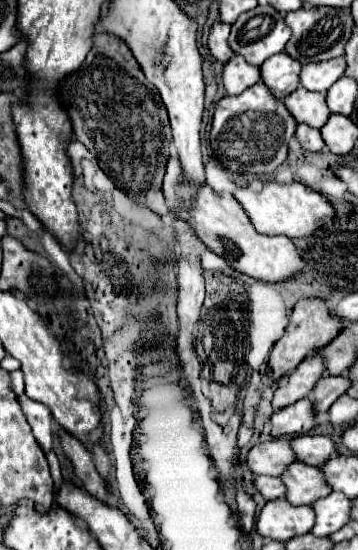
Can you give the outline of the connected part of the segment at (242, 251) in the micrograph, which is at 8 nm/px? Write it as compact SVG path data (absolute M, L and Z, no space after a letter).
M201 186L197 200L193 202L191 212L181 212L181 218L197 232L205 246L227 258L237 270L265 282L287 282L299 276L305 268L305 262L295 248L295 244L285 236L263 236L259 234L243 206L233 198L233 194L215 194L209 186Z

